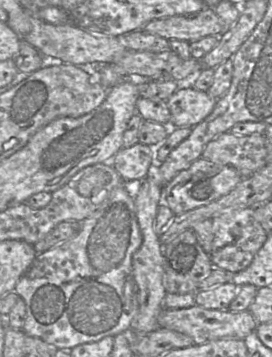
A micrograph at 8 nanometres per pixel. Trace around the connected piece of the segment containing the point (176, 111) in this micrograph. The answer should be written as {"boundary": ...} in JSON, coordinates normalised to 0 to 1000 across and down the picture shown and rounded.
{"boundary":[[[699,235],[665,238],[618,277],[629,317],[625,359],[713,356],[783,308],[798,277],[757,255],[732,255]]]}

